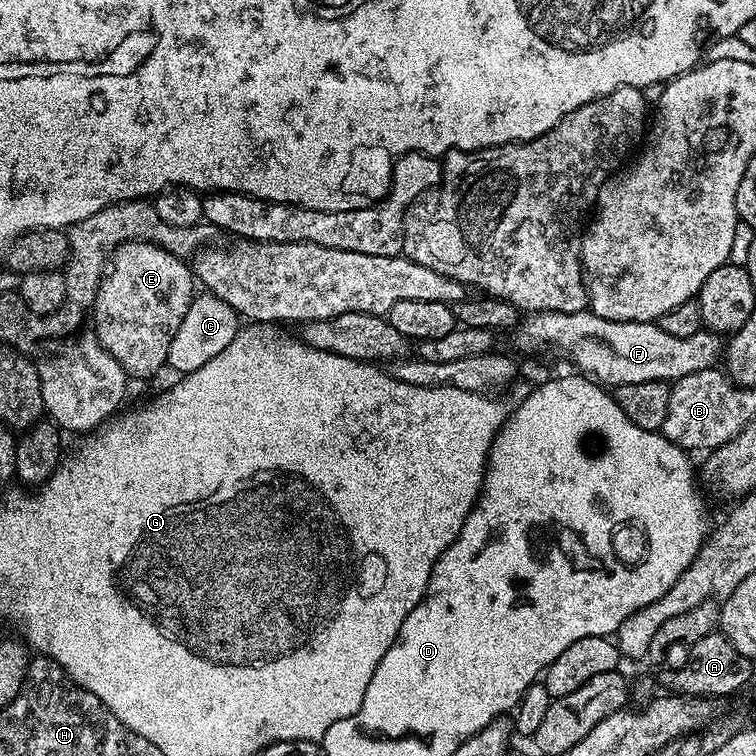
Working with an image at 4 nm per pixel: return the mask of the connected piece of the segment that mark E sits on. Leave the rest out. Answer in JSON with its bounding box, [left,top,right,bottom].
[90,238,194,377]

